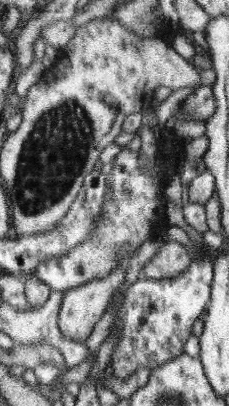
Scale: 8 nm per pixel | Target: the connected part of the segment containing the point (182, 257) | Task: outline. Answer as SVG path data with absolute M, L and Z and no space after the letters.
M177 241L162 242L163 247L141 269L141 277L151 279L171 279L183 275L189 269L192 259L185 246Z

